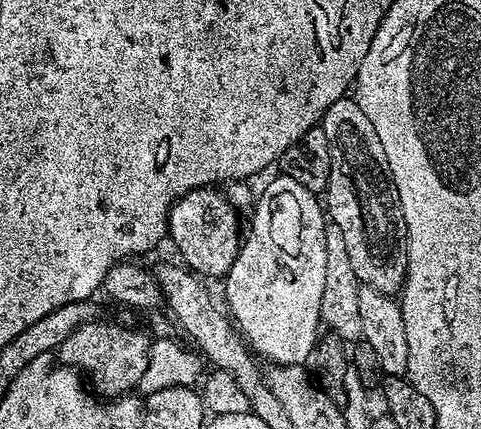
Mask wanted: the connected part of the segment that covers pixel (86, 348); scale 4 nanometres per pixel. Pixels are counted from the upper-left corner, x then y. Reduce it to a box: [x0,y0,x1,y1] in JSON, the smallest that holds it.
[60,322,152,400]

